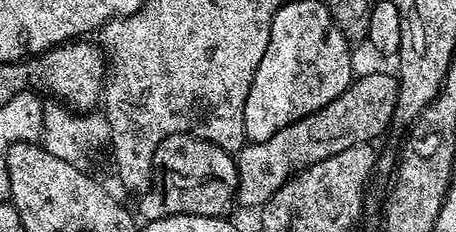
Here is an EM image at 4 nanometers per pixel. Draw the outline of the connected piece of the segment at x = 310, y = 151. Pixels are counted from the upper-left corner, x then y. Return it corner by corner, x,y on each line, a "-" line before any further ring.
394,72
356,76
347,90
325,107
281,127
281,131
269,135
269,139
244,144
235,157
237,185
234,200
247,209
258,210
290,177
297,176
303,169
321,163
321,159
329,159
329,155
345,151
350,145
374,142
374,137
389,129
398,94
399,78

